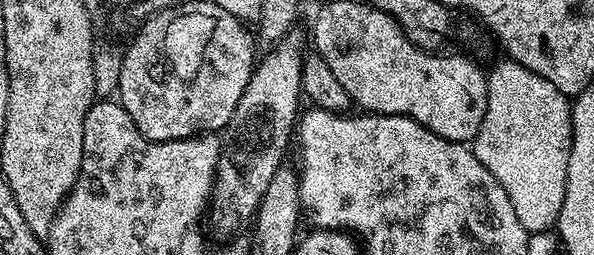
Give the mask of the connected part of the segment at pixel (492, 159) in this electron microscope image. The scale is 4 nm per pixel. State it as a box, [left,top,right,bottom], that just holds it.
[474,58,572,234]

